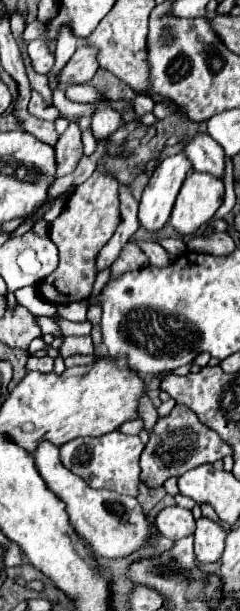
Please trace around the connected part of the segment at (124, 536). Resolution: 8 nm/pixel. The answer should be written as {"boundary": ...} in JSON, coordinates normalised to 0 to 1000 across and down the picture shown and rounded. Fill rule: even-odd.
{"boundary":[[[175,720],[150,730],[133,746],[142,746],[150,766],[158,766],[167,779],[183,782],[192,795],[275,825],[292,858],[383,894],[383,900],[400,907],[442,910],[442,913],[500,913],[500,910],[525,910],[525,907],[575,900],[583,894],[600,894],[608,881],[633,874],[633,864],[567,815],[492,812],[458,802],[392,802],[392,799],[358,795],[358,789],[342,789],[342,782],[325,782],[317,776],[275,769],[275,763],[258,763],[250,746],[242,746],[242,730],[225,730],[200,720]]]}

